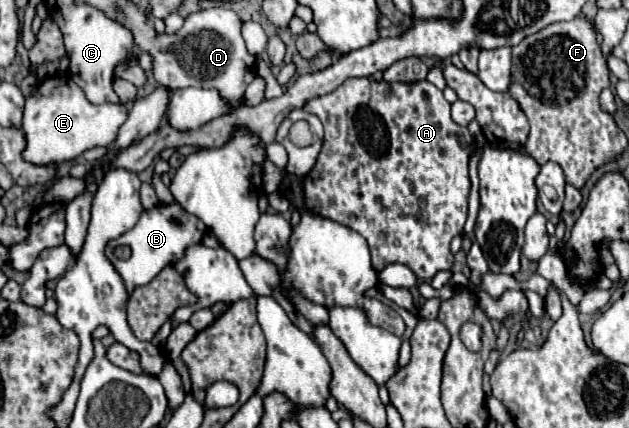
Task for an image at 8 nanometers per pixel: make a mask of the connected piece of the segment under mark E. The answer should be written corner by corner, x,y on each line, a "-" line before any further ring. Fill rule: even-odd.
48,77
42,83
38,83
38,91
26,99
26,107
24,107
24,121
22,121
22,129
26,133
26,151
24,151
24,159
34,163
34,165
48,165
48,163
62,163
68,159
76,159
80,157
84,151
92,149
92,147
110,147
116,139
116,133
120,129
120,125
126,121
126,107
124,105
114,105
114,103
104,103
104,105
94,105
86,99
84,91
80,87
76,87
76,83
72,83
70,77

